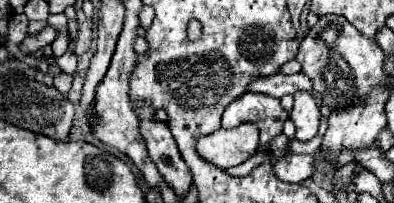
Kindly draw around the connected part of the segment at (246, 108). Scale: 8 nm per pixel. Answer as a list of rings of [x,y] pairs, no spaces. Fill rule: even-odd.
[[[245,93],[237,97],[223,113],[223,127],[231,129],[245,121],[255,123],[261,131],[261,149],[269,147],[269,139],[283,131],[289,113],[279,105],[279,99],[259,93]]]

